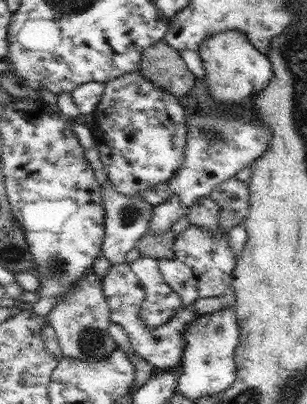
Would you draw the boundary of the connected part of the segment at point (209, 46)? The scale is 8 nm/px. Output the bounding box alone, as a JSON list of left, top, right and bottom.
[197,29,273,104]

